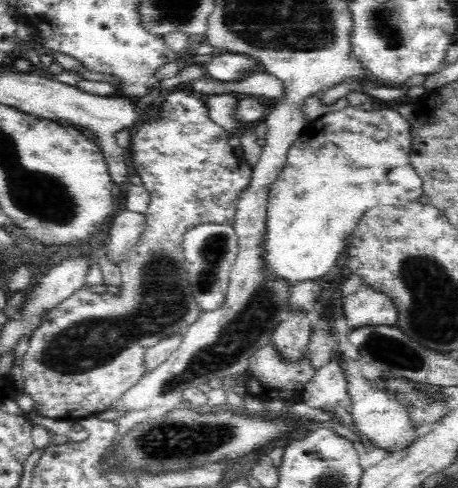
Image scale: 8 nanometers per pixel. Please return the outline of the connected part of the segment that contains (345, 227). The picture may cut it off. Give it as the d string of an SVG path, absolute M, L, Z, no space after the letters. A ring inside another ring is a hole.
M348 105L341 111L326 113L317 120L309 123L308 127L300 135L300 140L289 147L285 167L276 177L276 180L270 185L271 195L269 205L266 211L265 237L262 245L262 265L264 273L272 275L279 279L288 281L291 286L297 282L305 280L323 281L333 272L339 255L345 251L348 246L348 238L353 233L357 222L363 217L363 214L369 209L377 206L405 206L407 203L418 200L423 194L423 182L415 168L410 164L410 151L412 146L412 125L407 122L397 110L393 109L375 109L375 111L363 111L358 107Z

